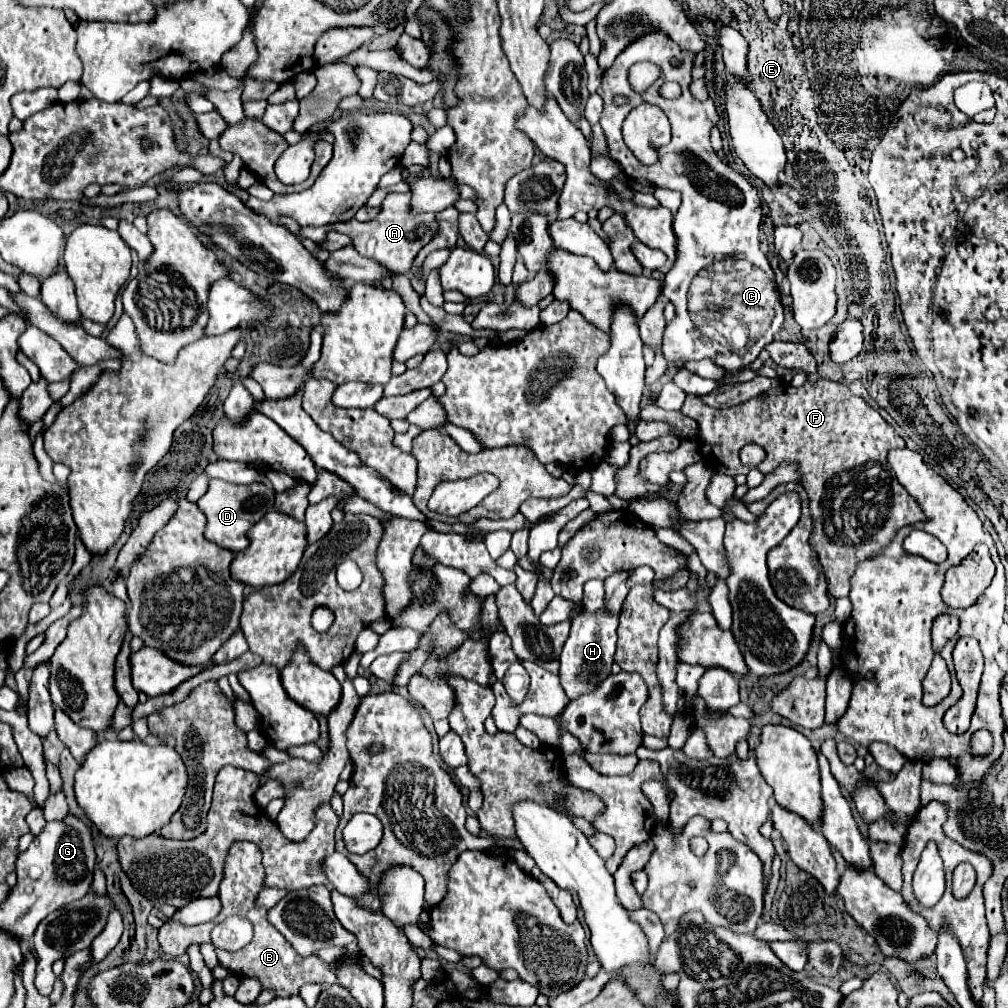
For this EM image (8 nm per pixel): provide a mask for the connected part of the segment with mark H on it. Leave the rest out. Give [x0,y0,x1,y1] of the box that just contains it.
[559,579,619,699]

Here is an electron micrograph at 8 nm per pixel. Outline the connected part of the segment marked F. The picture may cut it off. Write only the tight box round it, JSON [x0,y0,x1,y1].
[681,375,926,599]

